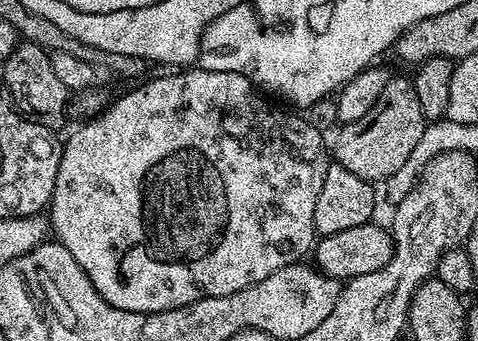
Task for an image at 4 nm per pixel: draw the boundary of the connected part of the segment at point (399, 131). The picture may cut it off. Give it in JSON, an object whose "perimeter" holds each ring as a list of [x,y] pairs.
{"perimeter":[[[393,78],[386,86],[386,90],[382,90],[382,96],[362,118],[343,125],[335,133],[335,136],[337,135],[336,152],[334,148],[335,163],[350,170],[350,174],[358,174],[358,178],[363,180],[385,182],[406,164],[406,158],[413,153],[425,125],[415,83],[411,79]]]}

